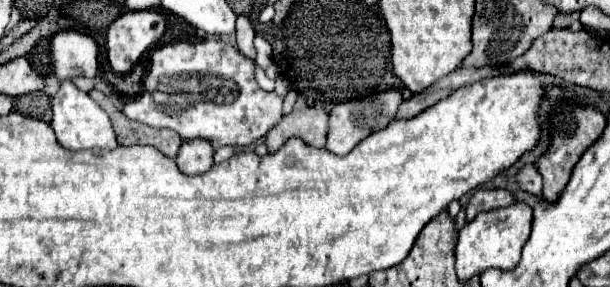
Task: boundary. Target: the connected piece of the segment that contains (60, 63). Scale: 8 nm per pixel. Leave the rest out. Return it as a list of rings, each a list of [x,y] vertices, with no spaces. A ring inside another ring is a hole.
[[[60,30],[50,40],[50,66],[58,80],[72,76],[94,78],[98,72],[98,46],[78,30]]]

